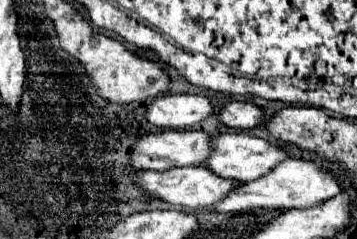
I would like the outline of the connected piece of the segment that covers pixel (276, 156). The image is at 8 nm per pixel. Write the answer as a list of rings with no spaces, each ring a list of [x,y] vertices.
[[[222,133],[212,141],[212,155],[204,165],[220,177],[238,179],[242,183],[248,183],[252,179],[258,179],[260,175],[266,175],[266,171],[272,171],[272,167],[276,167],[276,163],[282,163],[288,157],[290,157],[290,153],[286,149],[272,145],[266,139],[252,137],[248,133]]]

